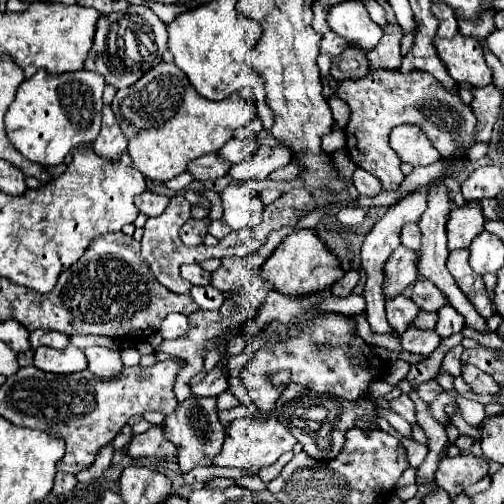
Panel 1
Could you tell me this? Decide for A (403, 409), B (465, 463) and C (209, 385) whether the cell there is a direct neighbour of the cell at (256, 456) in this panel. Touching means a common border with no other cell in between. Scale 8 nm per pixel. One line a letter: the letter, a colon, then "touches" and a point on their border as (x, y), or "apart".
A: apart
B: apart
C: apart

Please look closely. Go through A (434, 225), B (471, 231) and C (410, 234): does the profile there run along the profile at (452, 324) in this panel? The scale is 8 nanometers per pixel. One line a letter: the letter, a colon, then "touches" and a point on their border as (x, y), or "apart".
A: touches (458, 311)
B: apart
C: apart

